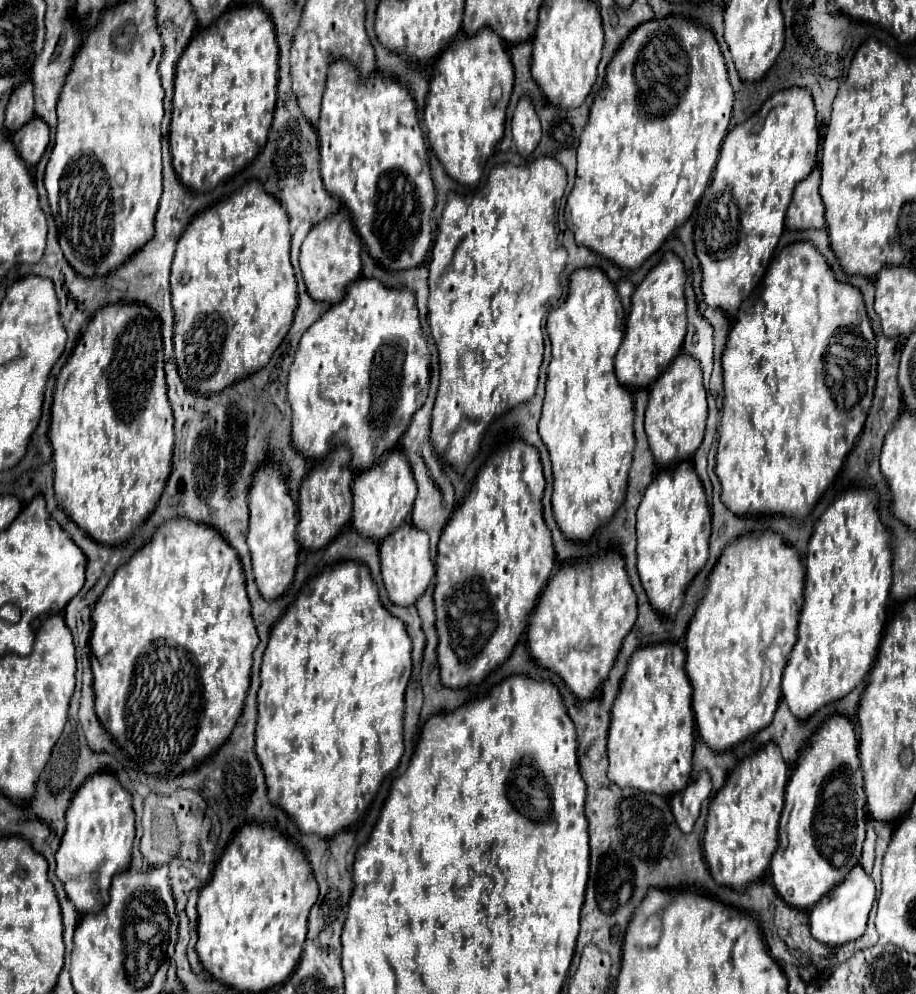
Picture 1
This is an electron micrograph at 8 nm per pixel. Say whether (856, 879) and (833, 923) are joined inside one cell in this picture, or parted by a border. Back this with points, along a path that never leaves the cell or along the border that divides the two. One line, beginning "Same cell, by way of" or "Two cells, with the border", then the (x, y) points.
Same cell, by way of (843, 901)

